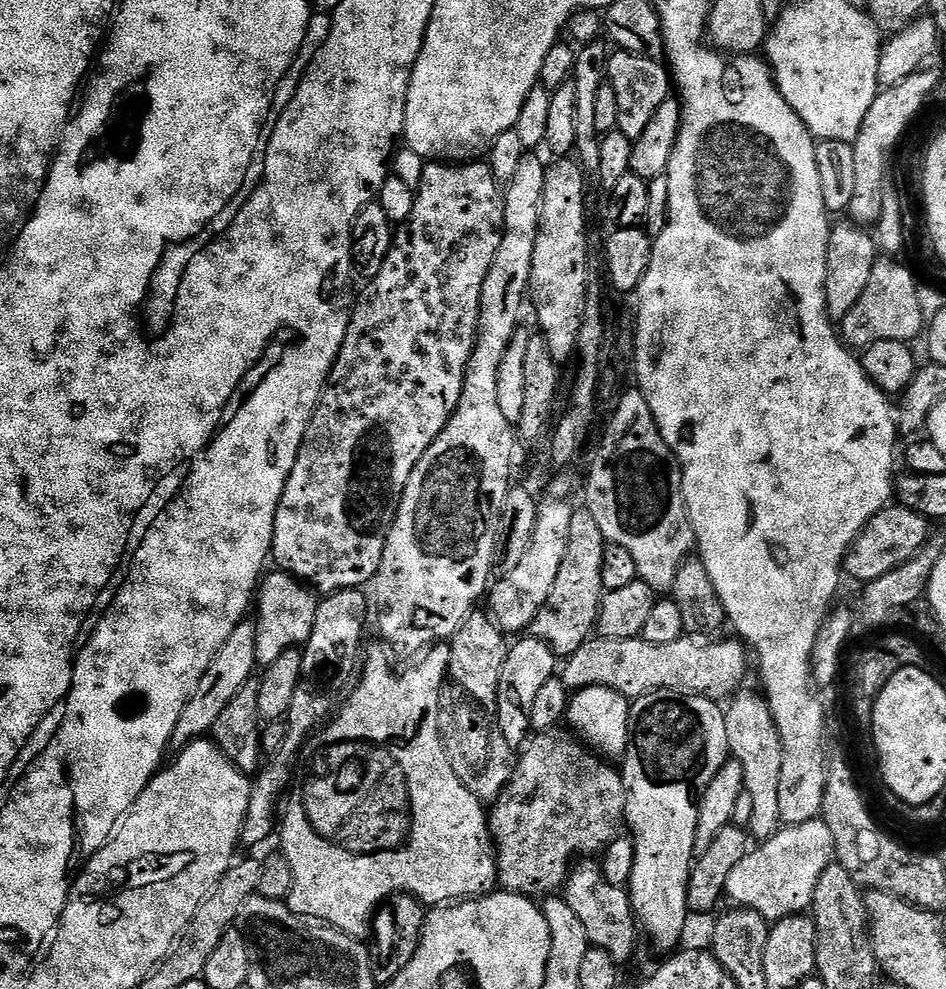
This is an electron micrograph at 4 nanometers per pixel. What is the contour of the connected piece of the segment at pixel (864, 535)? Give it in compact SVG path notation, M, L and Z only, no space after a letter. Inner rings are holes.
M899 502L883 508L874 514L874 518L870 518L870 522L866 522L844 557L847 579L849 576L852 580L861 580L861 585L867 586L871 580L882 578L882 574L890 574L890 570L910 562L929 543L928 527L930 521L927 516L905 508Z

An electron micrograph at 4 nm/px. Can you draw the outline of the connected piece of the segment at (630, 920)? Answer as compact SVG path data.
M580 858L573 863L572 871L564 882L562 898L568 903L570 910L574 910L575 917L586 930L589 945L606 950L606 954L610 954L617 965L624 966L636 952L636 932L638 936L636 916L632 913L627 888L610 886L610 882L606 882L599 859Z

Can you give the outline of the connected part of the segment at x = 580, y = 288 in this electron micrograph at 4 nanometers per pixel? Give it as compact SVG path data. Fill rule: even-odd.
M556 158L544 169L546 186L542 190L542 210L538 238L534 246L534 262L530 274L530 304L536 307L536 320L540 323L539 335L544 336L550 355L559 366L576 356L578 330L582 326L586 294L588 293L588 208L584 205L584 179L586 173L572 158Z

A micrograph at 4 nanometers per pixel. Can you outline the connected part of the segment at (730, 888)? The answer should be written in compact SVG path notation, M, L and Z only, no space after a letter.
M822 818L785 825L770 839L753 847L734 866L730 882L726 882L727 899L732 899L733 905L762 914L769 922L801 915L811 907L816 884L827 866L834 862L835 849L833 835Z

